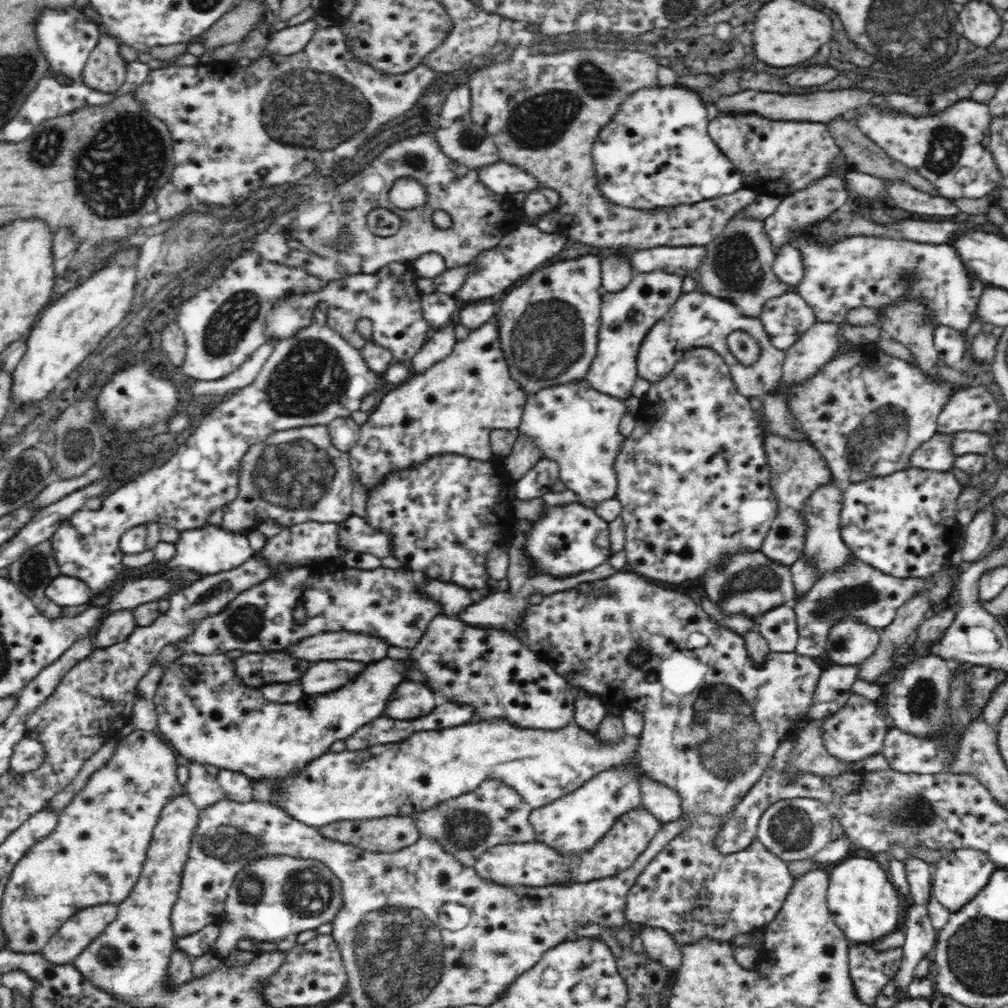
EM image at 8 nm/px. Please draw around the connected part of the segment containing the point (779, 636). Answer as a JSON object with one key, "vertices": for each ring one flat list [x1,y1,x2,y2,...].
{"vertices":[[782,605,765,612,762,616,762,624,760,624,760,634,766,639,771,652,794,651,799,639,799,633,797,617,792,605]]}

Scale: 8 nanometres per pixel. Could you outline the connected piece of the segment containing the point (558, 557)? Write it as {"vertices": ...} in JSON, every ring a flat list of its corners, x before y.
{"vertices":[[575,502,568,506,558,506,558,508,546,508,548,514,542,520,534,520,534,528,530,528,528,536,526,536,526,550,529,560,535,564,535,570,546,575,556,575,557,578,568,578,582,574,582,572,590,572,592,568,605,564,610,557,610,539,609,539,609,523,602,520,597,515,594,508,586,508,585,505]]}

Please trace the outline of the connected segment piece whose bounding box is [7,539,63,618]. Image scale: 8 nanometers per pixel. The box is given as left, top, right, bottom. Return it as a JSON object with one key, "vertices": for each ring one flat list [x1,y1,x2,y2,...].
{"vertices":[[51,539,28,549,7,569,10,571,10,580,18,585,42,616,63,616,62,607,46,597,46,588,54,578,61,576,60,567,54,559,54,550,51,548]]}

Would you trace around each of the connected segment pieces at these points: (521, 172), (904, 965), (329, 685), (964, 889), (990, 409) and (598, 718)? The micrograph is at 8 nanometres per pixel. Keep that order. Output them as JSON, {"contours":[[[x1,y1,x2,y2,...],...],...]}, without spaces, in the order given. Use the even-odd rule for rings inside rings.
{"contours":[[[505,161,480,167,477,171,481,183,498,194,527,193,541,188,532,173,526,172,520,165]],[[912,905,905,916,906,934,903,946,901,965,894,979,895,990,906,992,910,986,914,968,924,957,930,957,936,938,937,930,932,926,928,915,927,905]],[[324,660,312,664,299,682,306,695,322,695,346,686,365,670,368,663,358,660]],[[954,849,936,863,932,874,934,882,931,892,935,894,940,904,947,908,950,913,958,912,962,905,972,900,986,886,991,873,996,868,998,866,990,862,988,855,978,849]],[[984,385,956,390,938,416,937,432,994,432,1001,411,993,392]],[[576,689,575,698,573,722,588,732,596,733,600,722,606,718,607,706,598,697,590,696,586,690]]]}

